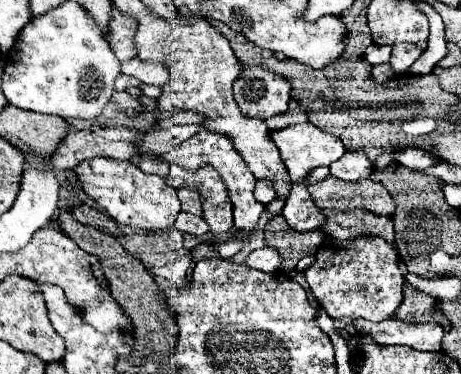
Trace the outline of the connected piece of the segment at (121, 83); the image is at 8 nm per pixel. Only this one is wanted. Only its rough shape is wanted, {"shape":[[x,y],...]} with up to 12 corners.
{"shape":[[120,75],[115,80],[115,90],[138,88],[141,82],[128,75]]}

